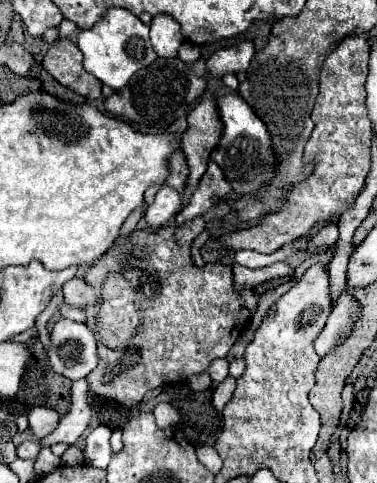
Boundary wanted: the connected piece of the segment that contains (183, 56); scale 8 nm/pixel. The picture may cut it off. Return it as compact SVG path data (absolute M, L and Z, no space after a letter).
M188 41L183 42L178 52L178 57L185 63L194 63L200 56L200 47Z

